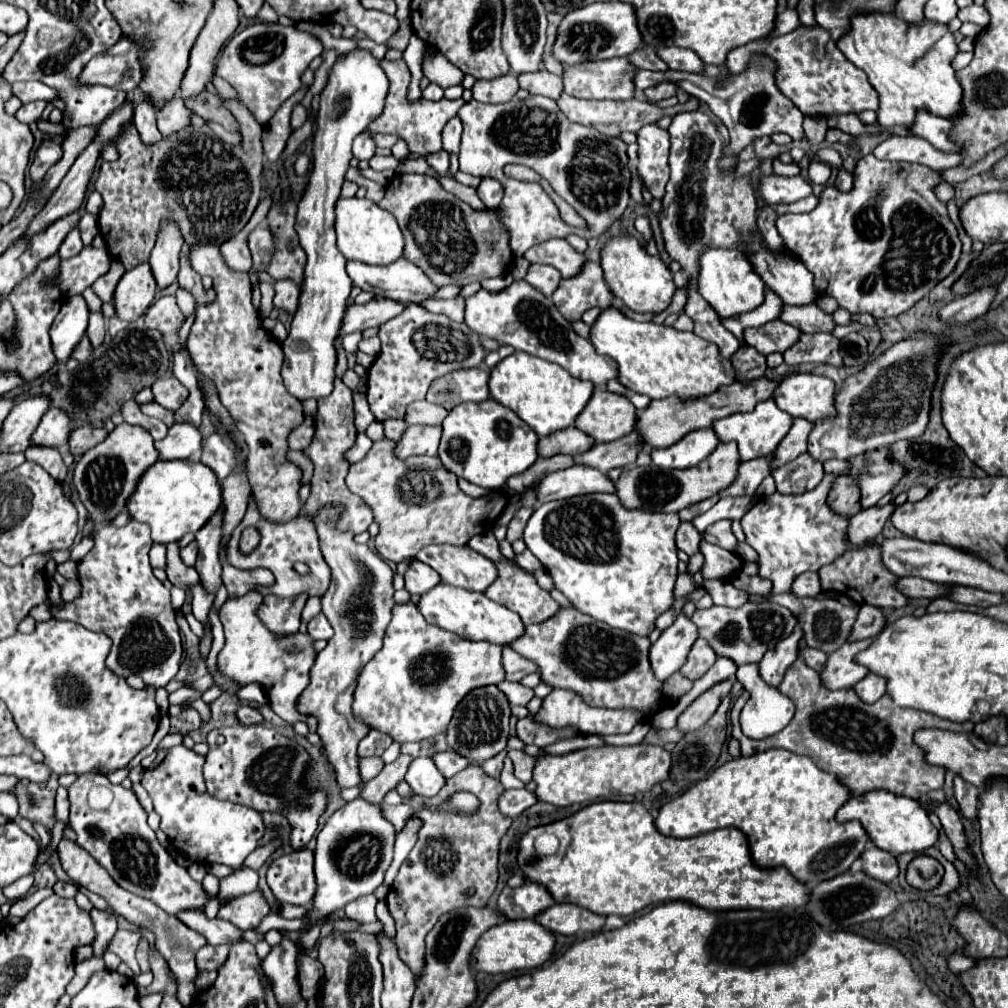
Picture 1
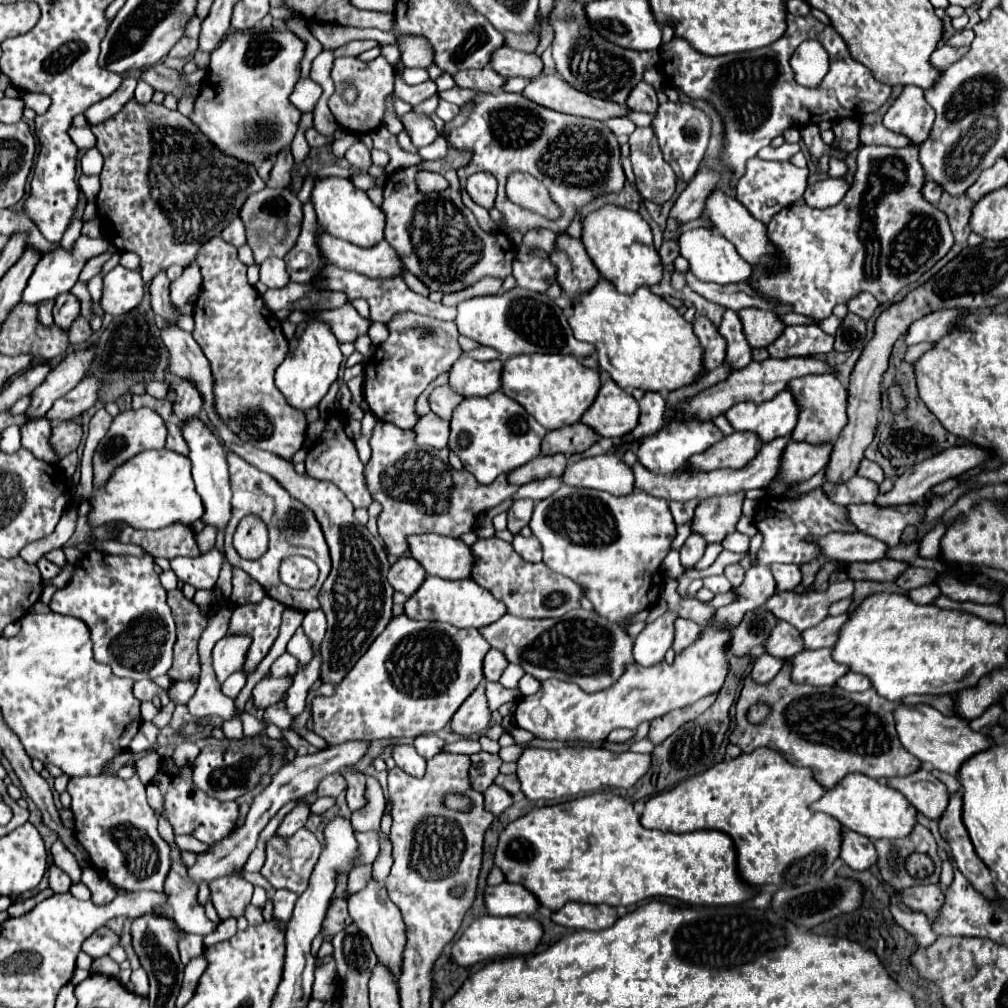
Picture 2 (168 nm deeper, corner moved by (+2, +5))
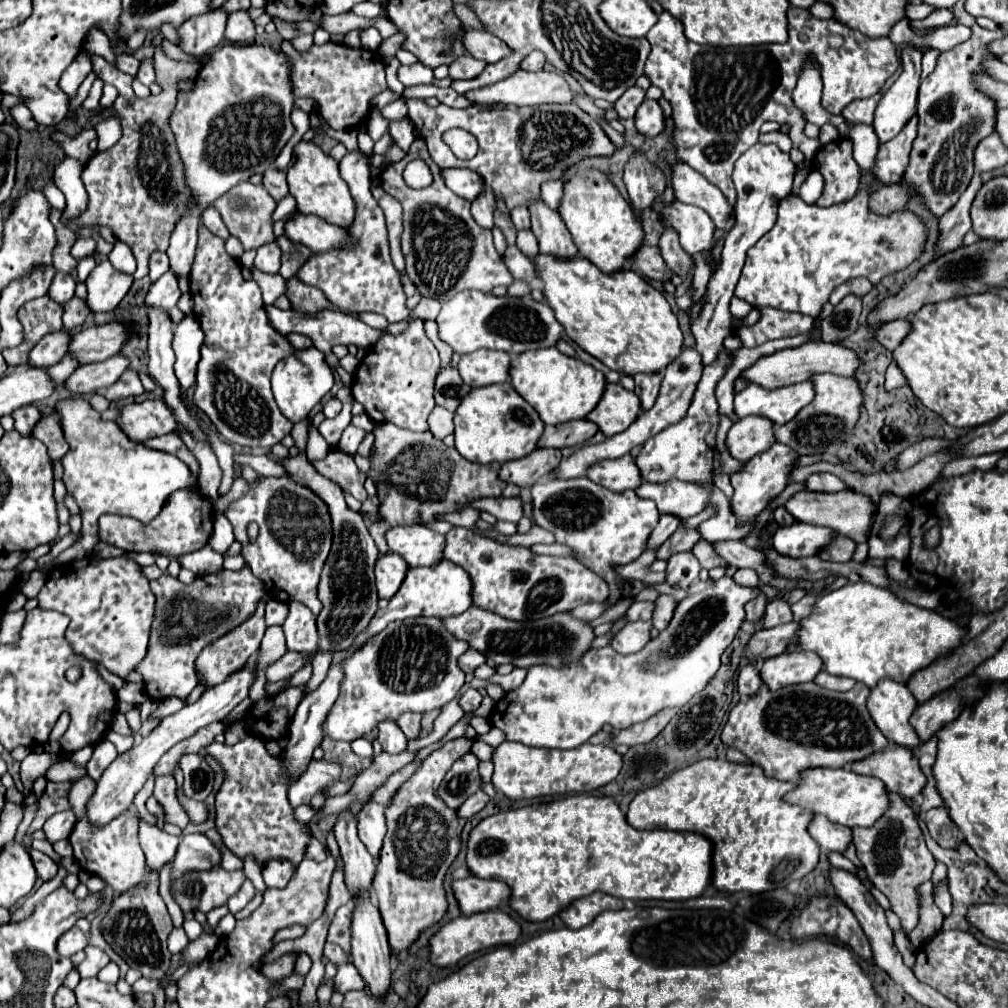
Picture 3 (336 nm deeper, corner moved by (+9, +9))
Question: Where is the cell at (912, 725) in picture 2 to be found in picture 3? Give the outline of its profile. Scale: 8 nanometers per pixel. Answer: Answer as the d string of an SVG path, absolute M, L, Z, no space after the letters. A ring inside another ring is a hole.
M883 678L881 682L877 682L875 688L871 688L867 706L873 722L887 740L905 748L915 748L921 744L919 736L909 724L911 712L917 708L917 702L905 688L905 684Z

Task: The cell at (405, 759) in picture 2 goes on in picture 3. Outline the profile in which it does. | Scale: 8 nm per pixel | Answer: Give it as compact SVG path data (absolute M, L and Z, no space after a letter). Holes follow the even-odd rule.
M381 722L377 724L377 730L379 730L379 742L385 752L399 754L407 748L407 738L395 722Z

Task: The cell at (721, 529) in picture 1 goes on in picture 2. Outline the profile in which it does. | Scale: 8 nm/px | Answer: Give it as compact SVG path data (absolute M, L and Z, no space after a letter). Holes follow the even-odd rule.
M746 492L728 494L728 498L708 498L702 502L692 520L692 530L702 534L706 542L722 542L732 530L736 530L736 522L742 516L742 502Z

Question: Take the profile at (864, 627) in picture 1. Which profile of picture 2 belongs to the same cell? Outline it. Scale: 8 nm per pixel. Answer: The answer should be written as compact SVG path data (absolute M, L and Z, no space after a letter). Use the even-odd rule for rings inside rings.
M848 612L842 614L842 616L828 616L818 626L804 630L802 632L804 646L808 650L832 648L836 644L836 634L840 634L840 626L844 626L844 620L848 620Z

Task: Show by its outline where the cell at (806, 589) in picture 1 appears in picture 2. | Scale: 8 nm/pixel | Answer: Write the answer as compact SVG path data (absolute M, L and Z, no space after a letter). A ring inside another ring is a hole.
M774 564L772 566L778 590L794 590L802 582L802 572L798 566L792 564Z

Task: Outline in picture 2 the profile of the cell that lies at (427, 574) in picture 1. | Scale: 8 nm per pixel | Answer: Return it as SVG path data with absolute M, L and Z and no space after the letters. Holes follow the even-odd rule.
M402 556L390 568L388 582L394 586L394 590L402 592L404 596L412 596L426 576L428 574L424 566L420 566L420 562L416 562L412 556Z

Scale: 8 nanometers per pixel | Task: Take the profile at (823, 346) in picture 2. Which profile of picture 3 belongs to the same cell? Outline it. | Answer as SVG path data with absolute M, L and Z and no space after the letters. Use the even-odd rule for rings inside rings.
M769 306L759 308L759 314L761 314L759 322L755 322L753 326L741 326L735 330L735 336L747 348L761 346L767 340L775 340L775 338L807 334L813 328L813 318L809 318L805 314L773 310Z

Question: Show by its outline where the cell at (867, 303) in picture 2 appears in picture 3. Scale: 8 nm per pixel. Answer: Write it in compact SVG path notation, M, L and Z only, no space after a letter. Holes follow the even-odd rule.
M853 278L853 280L849 280L849 282L835 288L837 290L830 295L829 301L836 306L837 302L842 300L845 295L857 294L857 296L865 296L871 288L873 288L873 284L867 278Z

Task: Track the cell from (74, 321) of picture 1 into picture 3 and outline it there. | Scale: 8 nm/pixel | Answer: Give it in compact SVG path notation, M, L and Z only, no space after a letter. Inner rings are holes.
M57 272L53 276L53 282L49 286L49 296L59 302L59 304L65 304L67 300L71 300L75 294L75 280L71 274L67 272Z

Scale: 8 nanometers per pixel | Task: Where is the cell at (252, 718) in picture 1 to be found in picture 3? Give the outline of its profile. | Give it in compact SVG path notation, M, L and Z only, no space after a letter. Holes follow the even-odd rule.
M285 652L283 658L279 658L277 662L273 662L271 666L267 666L265 676L269 682L277 682L283 678L293 676L297 670L301 670L301 666L311 662L311 654L303 654L303 652Z

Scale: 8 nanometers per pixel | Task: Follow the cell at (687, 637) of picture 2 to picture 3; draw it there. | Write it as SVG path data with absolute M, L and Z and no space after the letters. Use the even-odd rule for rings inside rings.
M659 594L653 604L655 604L655 610L653 610L651 622L657 630L663 630L669 624L669 620L673 618L673 606L677 606L677 602L669 594Z

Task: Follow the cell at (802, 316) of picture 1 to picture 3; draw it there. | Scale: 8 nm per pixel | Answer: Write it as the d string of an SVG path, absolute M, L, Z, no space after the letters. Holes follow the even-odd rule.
M649 244L639 246L637 254L631 258L631 268L651 280L665 280L671 276L657 246L649 246Z

